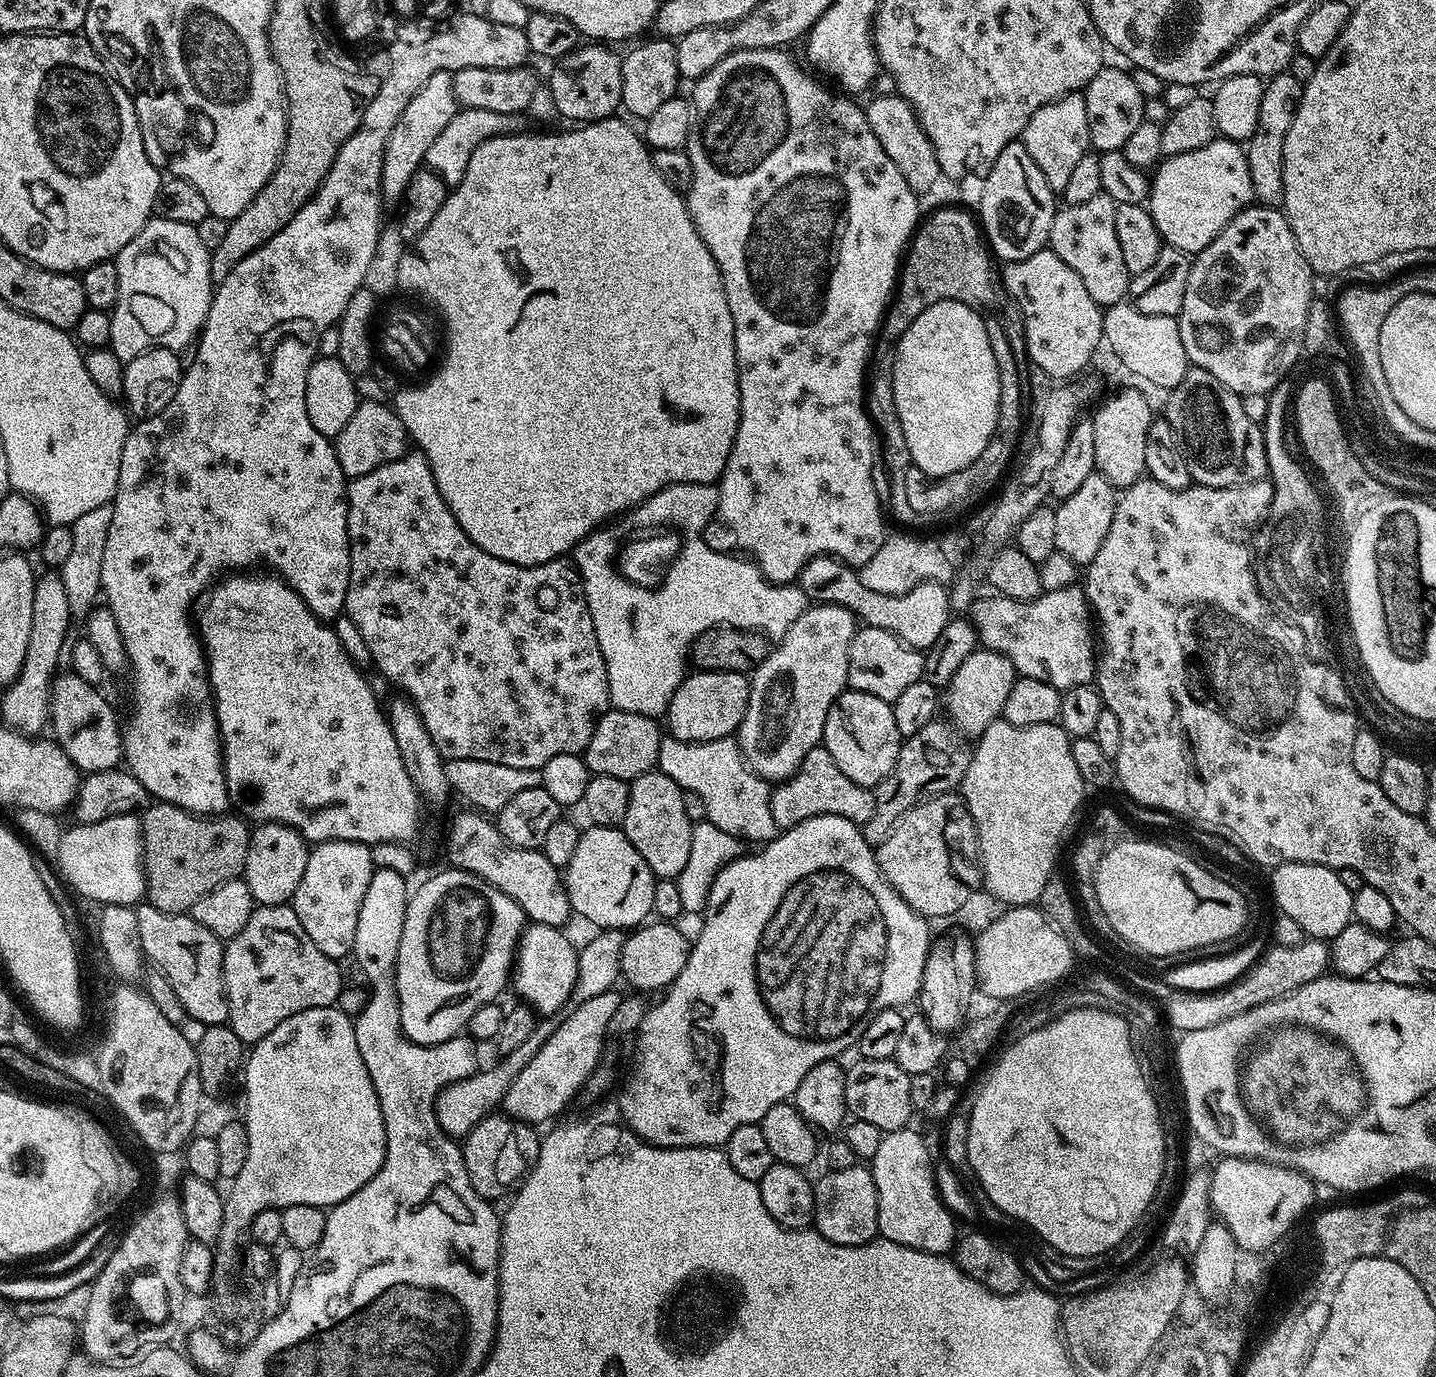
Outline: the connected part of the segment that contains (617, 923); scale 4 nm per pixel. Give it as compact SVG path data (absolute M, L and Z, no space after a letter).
M585 827L578 838L574 858L570 858L568 867L563 869L562 879L568 889L572 912L597 924L597 929L632 930L653 915L657 877L620 828Z

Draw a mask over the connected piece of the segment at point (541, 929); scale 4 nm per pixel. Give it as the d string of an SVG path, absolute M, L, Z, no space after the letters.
M529 923L525 927L520 943L516 949L514 957L514 975L511 977L510 984L516 992L521 996L519 998L533 1013L539 1014L544 1018L552 1018L557 1014L556 1011L563 1006L564 1003L569 1003L572 1000L572 991L574 990L574 982L578 978L578 951L577 945L571 944L564 937L565 933L559 928L551 928L549 924Z

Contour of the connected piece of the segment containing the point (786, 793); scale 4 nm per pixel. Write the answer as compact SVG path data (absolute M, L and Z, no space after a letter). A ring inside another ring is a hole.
M817 746L808 751L806 758L802 758L793 776L772 788L770 814L774 814L774 822L780 830L793 828L815 816L841 816L863 826L874 818L875 805L875 791L846 778L846 774L838 770L838 762L830 758L823 746Z

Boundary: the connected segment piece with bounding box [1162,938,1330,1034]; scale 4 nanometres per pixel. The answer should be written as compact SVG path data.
M1306 938L1293 948L1272 946L1251 968L1223 988L1208 992L1173 991L1172 997L1162 1007L1162 1016L1167 1027L1169 1024L1170 1027L1177 1028L1177 1033L1180 1034L1206 1030L1206 1026L1218 1026L1218 1022L1226 1022L1226 1018L1234 1018L1234 1014L1242 1014L1254 1006L1262 1006L1262 1002L1282 998L1306 986L1306 982L1319 981L1329 968L1330 948L1325 941Z

